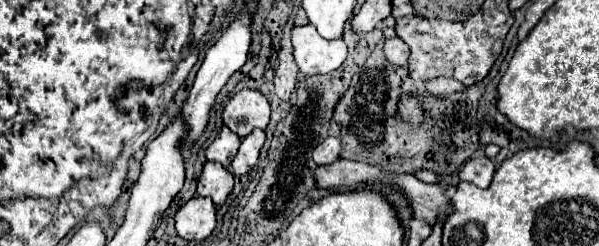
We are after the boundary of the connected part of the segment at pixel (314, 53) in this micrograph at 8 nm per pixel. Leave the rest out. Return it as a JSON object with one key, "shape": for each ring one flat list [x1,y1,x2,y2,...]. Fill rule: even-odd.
{"shape":[[313,24,295,26,291,32,293,56,299,70,307,76,335,72,347,58,347,44,339,40,325,40]]}

